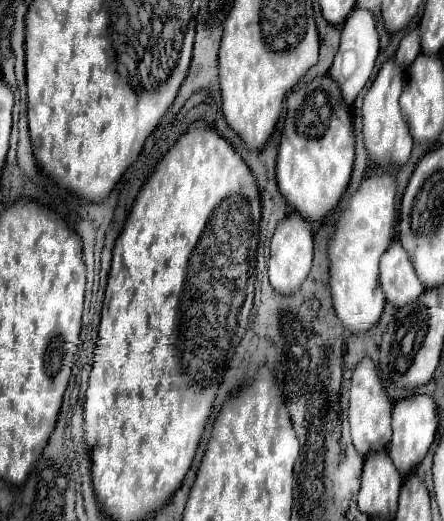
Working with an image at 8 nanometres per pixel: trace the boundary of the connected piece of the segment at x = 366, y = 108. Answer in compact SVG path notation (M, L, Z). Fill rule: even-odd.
M393 59L383 63L373 85L365 93L363 99L363 141L369 157L377 165L405 165L411 157L413 141L411 133L407 133L407 123L403 121L399 97L403 89L403 71L395 65Z

